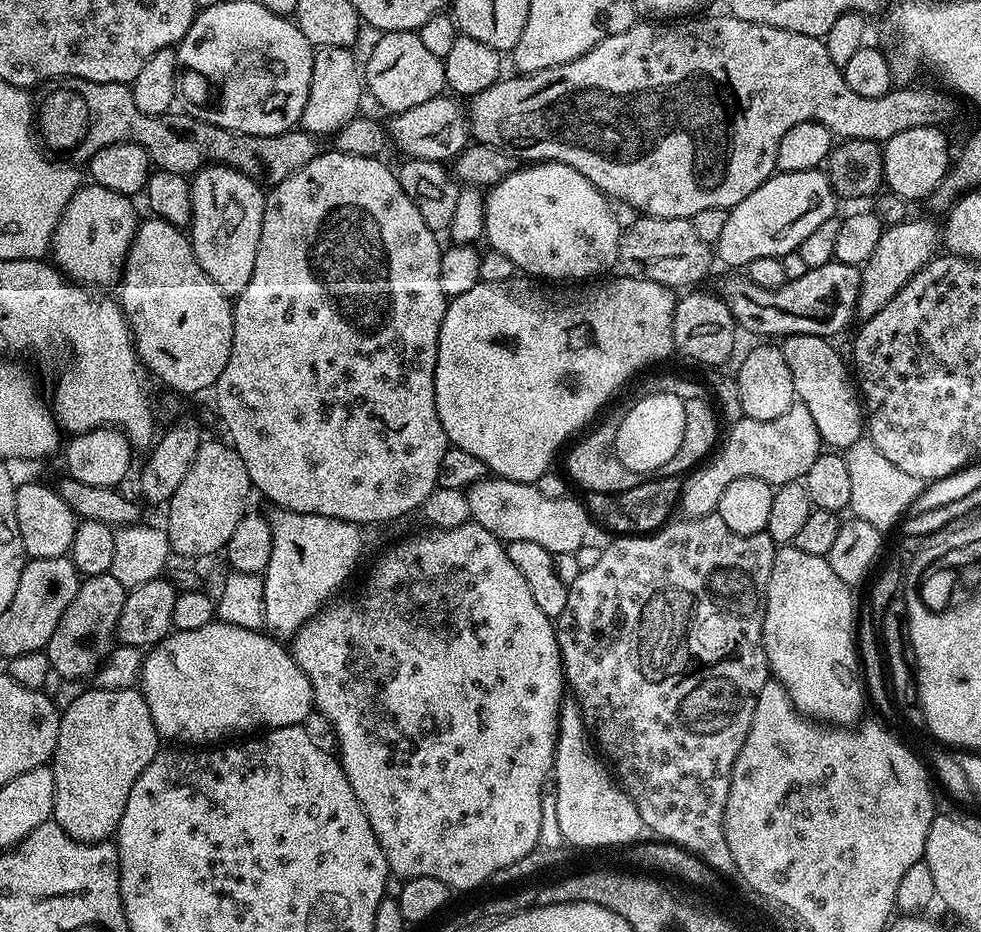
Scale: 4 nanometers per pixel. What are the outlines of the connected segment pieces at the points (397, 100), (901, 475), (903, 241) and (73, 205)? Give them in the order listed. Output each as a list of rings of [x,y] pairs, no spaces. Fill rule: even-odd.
[[[386,32],[379,37],[380,41],[372,48],[368,61],[362,64],[362,80],[366,85],[369,97],[373,96],[388,114],[405,112],[410,106],[419,106],[422,102],[430,102],[430,98],[441,95],[445,91],[444,61],[441,57],[430,54],[416,32]]]
[[[861,438],[843,453],[850,469],[850,512],[855,519],[870,522],[870,526],[881,530],[895,529],[902,517],[911,509],[913,502],[926,487],[925,481],[898,470],[867,438]]]
[[[920,216],[917,220],[907,218],[897,224],[889,224],[884,229],[882,238],[878,238],[878,246],[874,246],[874,254],[862,266],[860,274],[860,297],[856,303],[856,314],[861,321],[874,318],[906,282],[922,266],[931,262],[933,256],[937,255],[942,248],[942,228],[936,225],[934,221],[927,220],[926,217]]]
[[[91,182],[76,189],[76,193],[72,195],[66,206],[66,210],[60,215],[60,221],[52,235],[52,247],[50,249],[51,259],[69,280],[74,280],[85,286],[119,285],[138,223],[136,208],[132,203],[133,201],[129,197],[118,194],[114,190],[106,190],[106,186],[98,186]]]

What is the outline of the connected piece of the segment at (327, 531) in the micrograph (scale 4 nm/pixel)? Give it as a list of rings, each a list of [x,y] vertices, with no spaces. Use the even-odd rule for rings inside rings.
[[[276,510],[273,513],[270,516],[272,521],[270,562],[268,571],[263,573],[264,628],[277,638],[291,638],[311,616],[315,616],[325,607],[337,595],[335,592],[351,578],[352,571],[355,570],[356,563],[364,552],[365,529],[361,525],[338,518],[326,518],[322,514],[302,514],[283,510]]]

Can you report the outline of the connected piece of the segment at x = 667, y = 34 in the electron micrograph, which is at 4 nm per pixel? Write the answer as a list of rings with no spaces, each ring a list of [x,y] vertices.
[[[723,14],[724,16],[708,16],[705,20],[702,18],[684,18],[679,22],[637,22],[631,24],[626,30],[622,30],[622,34],[614,34],[608,36],[602,42],[598,42],[598,46],[594,46],[586,54],[582,54],[578,58],[574,58],[570,62],[562,62],[558,66],[550,66],[546,70],[538,70],[527,74],[512,74],[512,77],[501,78],[496,81],[494,86],[490,86],[486,90],[482,90],[478,95],[471,97],[470,103],[467,105],[466,111],[468,114],[468,123],[470,125],[470,136],[473,141],[481,144],[489,144],[495,148],[501,148],[504,152],[511,154],[513,157],[519,158],[524,162],[547,162],[556,160],[560,164],[568,164],[574,170],[578,170],[578,174],[582,174],[586,178],[590,178],[592,185],[599,192],[603,192],[605,196],[613,201],[621,200],[624,204],[629,204],[632,208],[637,208],[637,213],[646,216],[657,216],[658,218],[678,218],[686,220],[694,214],[700,213],[701,210],[710,210],[711,208],[726,208],[730,209],[738,202],[742,202],[742,198],[746,198],[746,194],[754,194],[754,190],[758,190],[758,186],[762,186],[762,182],[766,182],[777,171],[776,159],[778,158],[778,142],[782,142],[782,137],[785,136],[786,130],[791,130],[794,126],[798,126],[798,122],[818,122],[822,126],[826,126],[832,131],[833,137],[839,138],[841,141],[846,140],[874,140],[883,142],[894,138],[894,134],[902,134],[902,130],[914,130],[918,126],[944,126],[947,125],[947,120],[952,120],[956,116],[956,104],[944,92],[935,92],[932,88],[908,88],[912,86],[896,86],[891,92],[882,94],[882,98],[865,98],[863,94],[857,94],[856,91],[850,90],[850,86],[846,86],[846,78],[842,69],[835,65],[830,60],[827,53],[827,48],[824,45],[824,40],[818,36],[807,36],[806,34],[798,34],[794,30],[782,30],[778,26],[766,26],[758,22],[746,22],[742,18],[731,14]]]

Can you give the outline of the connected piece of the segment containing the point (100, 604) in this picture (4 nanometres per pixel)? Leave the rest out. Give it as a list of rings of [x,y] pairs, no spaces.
[[[111,572],[81,579],[74,602],[66,606],[66,614],[58,618],[58,626],[47,646],[48,661],[52,663],[53,673],[64,682],[81,682],[95,677],[104,659],[111,654],[116,640],[118,614],[122,614],[122,602],[126,589]]]

